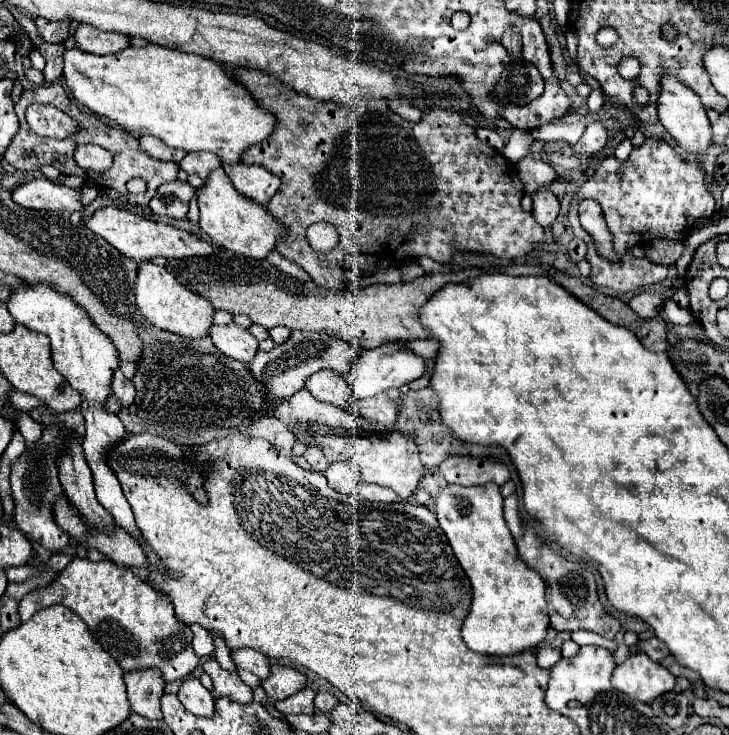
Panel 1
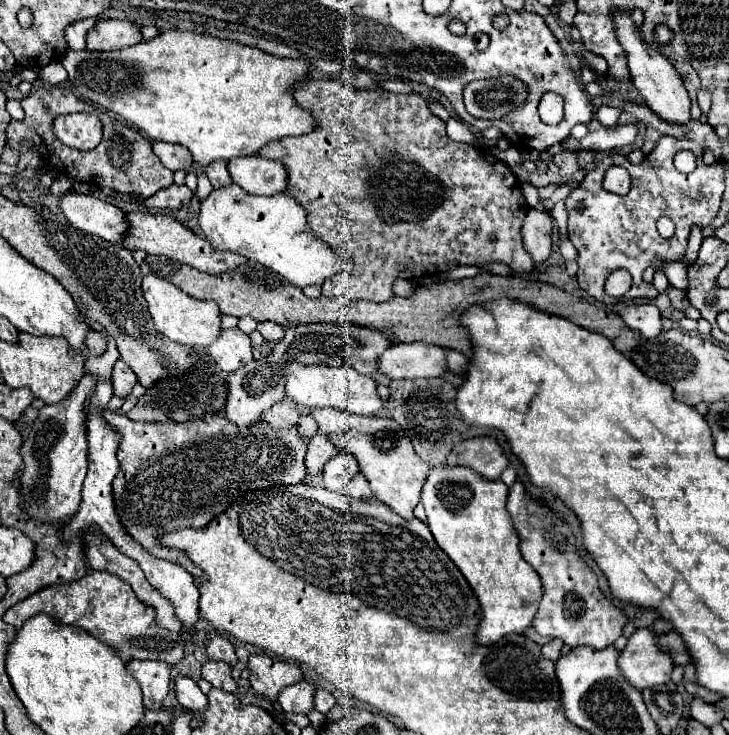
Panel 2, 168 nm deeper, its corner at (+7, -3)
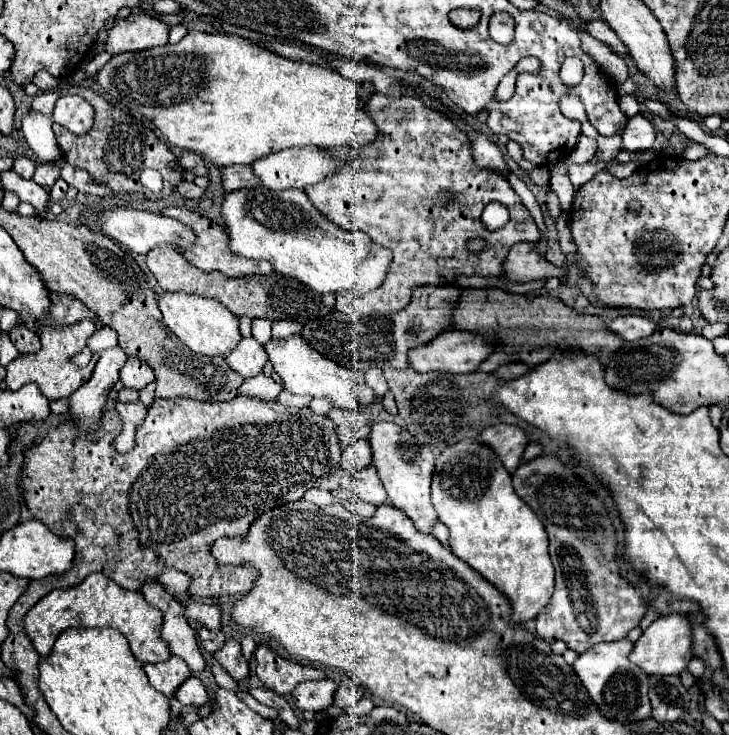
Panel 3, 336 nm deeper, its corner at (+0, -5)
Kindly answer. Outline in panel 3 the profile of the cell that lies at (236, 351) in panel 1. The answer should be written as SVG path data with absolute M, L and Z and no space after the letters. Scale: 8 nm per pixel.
M242 338L238 346L226 356L226 362L234 372L242 374L244 378L252 378L262 372L268 356L262 344L258 344L254 338Z

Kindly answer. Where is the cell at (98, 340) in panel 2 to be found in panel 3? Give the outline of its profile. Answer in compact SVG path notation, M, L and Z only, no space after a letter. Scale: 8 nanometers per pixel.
M82 320L74 326L64 326L64 328L40 328L40 340L42 340L42 348L36 354L22 354L18 356L14 362L10 362L6 366L6 386L8 390L18 390L28 382L38 384L38 388L42 390L42 394L48 400L60 400L60 398L70 398L70 394L74 390L78 390L82 384L86 384L92 376L92 370L98 362L98 354L92 356L88 368L78 368L72 362L72 356L82 352L86 348L86 340L90 334L94 334L96 324L92 320Z

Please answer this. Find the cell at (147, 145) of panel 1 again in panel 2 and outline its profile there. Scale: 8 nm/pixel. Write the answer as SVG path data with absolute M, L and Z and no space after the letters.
M153 142L153 154L159 156L163 166L173 172L185 170L193 162L191 152L185 146L175 146L175 144L167 144L167 142Z

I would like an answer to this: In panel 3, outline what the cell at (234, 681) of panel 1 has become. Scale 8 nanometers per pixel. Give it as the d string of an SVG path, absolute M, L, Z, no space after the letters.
M226 638L224 646L216 652L218 662L224 666L224 670L234 678L234 680L242 680L248 676L250 668L248 668L248 660L242 656L242 648L240 642L234 638Z

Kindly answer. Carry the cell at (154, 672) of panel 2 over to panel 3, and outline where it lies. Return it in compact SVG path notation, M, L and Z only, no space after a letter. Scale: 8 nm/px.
M170 656L166 662L144 664L144 672L146 672L150 684L168 698L172 698L176 688L192 674L190 668L176 656Z

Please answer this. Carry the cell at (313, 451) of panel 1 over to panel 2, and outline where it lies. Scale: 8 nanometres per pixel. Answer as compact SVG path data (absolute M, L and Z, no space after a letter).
M315 434L309 440L309 448L307 448L307 456L305 456L305 466L307 466L308 475L304 482L311 484L311 478L321 472L321 468L325 466L325 462L329 458L333 458L337 454L335 446L331 446L331 442L327 442L327 438L323 438L321 434Z

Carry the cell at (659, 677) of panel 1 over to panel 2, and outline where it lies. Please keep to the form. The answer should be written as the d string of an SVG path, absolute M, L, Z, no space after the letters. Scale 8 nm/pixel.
M639 628L629 638L619 656L619 670L637 690L667 684L671 680L673 662L655 646L655 636L649 628Z

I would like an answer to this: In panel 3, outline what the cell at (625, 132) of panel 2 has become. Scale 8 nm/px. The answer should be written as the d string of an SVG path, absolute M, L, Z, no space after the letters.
M636 114L628 120L624 132L622 132L622 142L624 142L624 148L630 150L630 152L644 152L644 150L650 150L652 144L656 140L656 130L654 130L654 124L644 118L642 114Z

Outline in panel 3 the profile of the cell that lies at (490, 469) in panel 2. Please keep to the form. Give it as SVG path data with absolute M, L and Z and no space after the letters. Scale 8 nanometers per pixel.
M496 424L486 428L480 434L480 440L490 444L490 448L494 448L494 452L498 452L500 460L504 462L504 466L510 472L516 472L516 468L522 462L522 454L524 448L528 446L528 434L518 428L518 426L510 426L510 424Z

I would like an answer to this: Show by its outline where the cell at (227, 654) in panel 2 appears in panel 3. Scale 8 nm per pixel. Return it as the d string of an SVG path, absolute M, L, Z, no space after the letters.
M202 626L198 628L198 638L200 638L202 648L204 648L208 654L214 654L214 652L224 644L224 640L226 640L224 632L210 632L210 630L202 628Z

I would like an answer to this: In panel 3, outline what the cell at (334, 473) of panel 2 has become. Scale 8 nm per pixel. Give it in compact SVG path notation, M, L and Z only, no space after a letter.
M360 438L356 442L352 442L344 452L342 452L342 466L344 470L348 470L350 474L360 472L362 468L366 468L372 462L372 450L370 450L370 442L366 438Z

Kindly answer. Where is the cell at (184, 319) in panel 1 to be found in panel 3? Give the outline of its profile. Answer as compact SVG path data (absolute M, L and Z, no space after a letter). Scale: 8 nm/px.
M164 292L160 298L160 310L168 330L196 354L226 356L242 340L238 330L238 318L218 300L182 292Z

